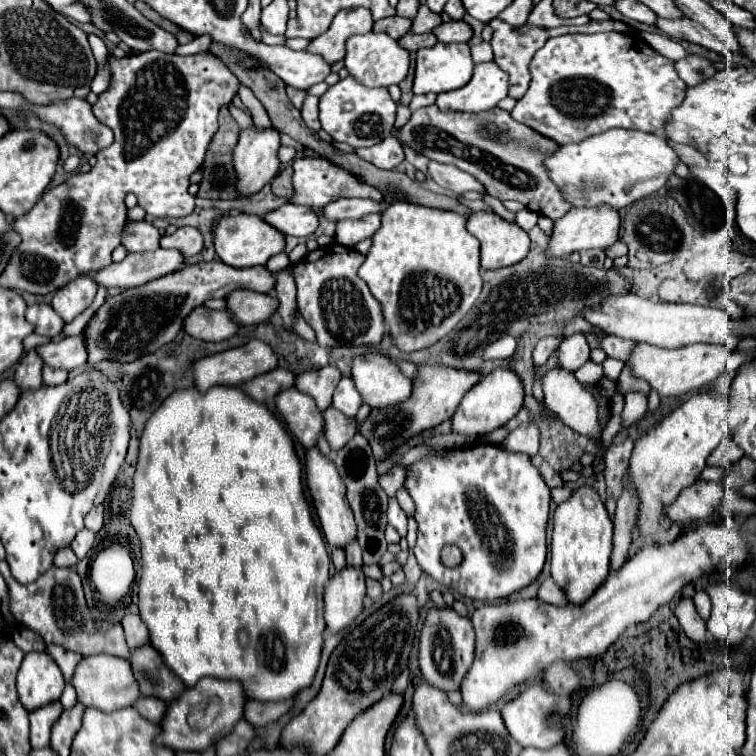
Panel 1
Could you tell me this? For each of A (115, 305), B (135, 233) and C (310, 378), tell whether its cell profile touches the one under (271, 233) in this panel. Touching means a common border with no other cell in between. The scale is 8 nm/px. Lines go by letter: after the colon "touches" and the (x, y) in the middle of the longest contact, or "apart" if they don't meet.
A: touches (239, 268)
B: apart
C: apart

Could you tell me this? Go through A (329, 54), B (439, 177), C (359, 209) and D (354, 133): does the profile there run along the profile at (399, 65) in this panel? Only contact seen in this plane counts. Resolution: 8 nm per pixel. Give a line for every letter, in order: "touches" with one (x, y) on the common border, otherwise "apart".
A: touches (351, 36)
B: apart
C: apart
D: touches (364, 85)

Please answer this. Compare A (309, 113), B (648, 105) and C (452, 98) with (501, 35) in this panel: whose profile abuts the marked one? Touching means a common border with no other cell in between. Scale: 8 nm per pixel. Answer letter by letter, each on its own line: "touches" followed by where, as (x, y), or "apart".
A: apart
B: touches (560, 35)
C: touches (505, 73)

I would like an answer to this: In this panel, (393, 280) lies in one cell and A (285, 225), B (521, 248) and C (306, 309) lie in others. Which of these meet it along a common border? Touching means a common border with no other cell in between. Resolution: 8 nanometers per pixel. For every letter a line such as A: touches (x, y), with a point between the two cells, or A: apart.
A: apart
B: touches (477, 239)
C: touches (372, 294)

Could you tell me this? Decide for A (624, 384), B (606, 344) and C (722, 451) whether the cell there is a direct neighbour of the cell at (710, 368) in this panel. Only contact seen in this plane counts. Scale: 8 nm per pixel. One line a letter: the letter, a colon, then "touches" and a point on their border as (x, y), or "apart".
A: touches (638, 378)
B: touches (631, 352)
C: apart

